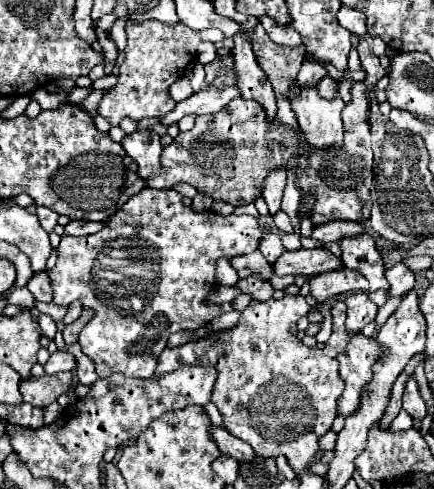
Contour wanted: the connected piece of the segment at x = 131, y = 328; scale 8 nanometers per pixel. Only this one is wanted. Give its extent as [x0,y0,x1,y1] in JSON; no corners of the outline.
[50,188,262,378]

